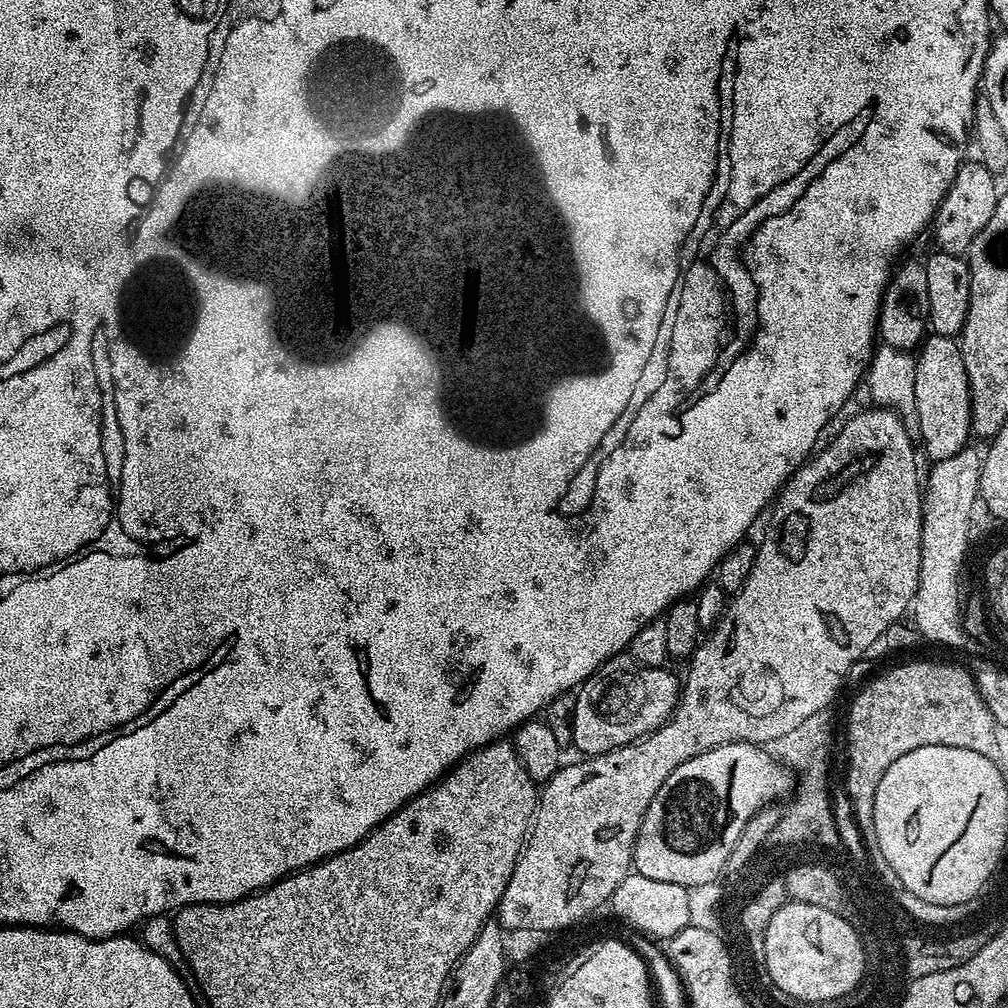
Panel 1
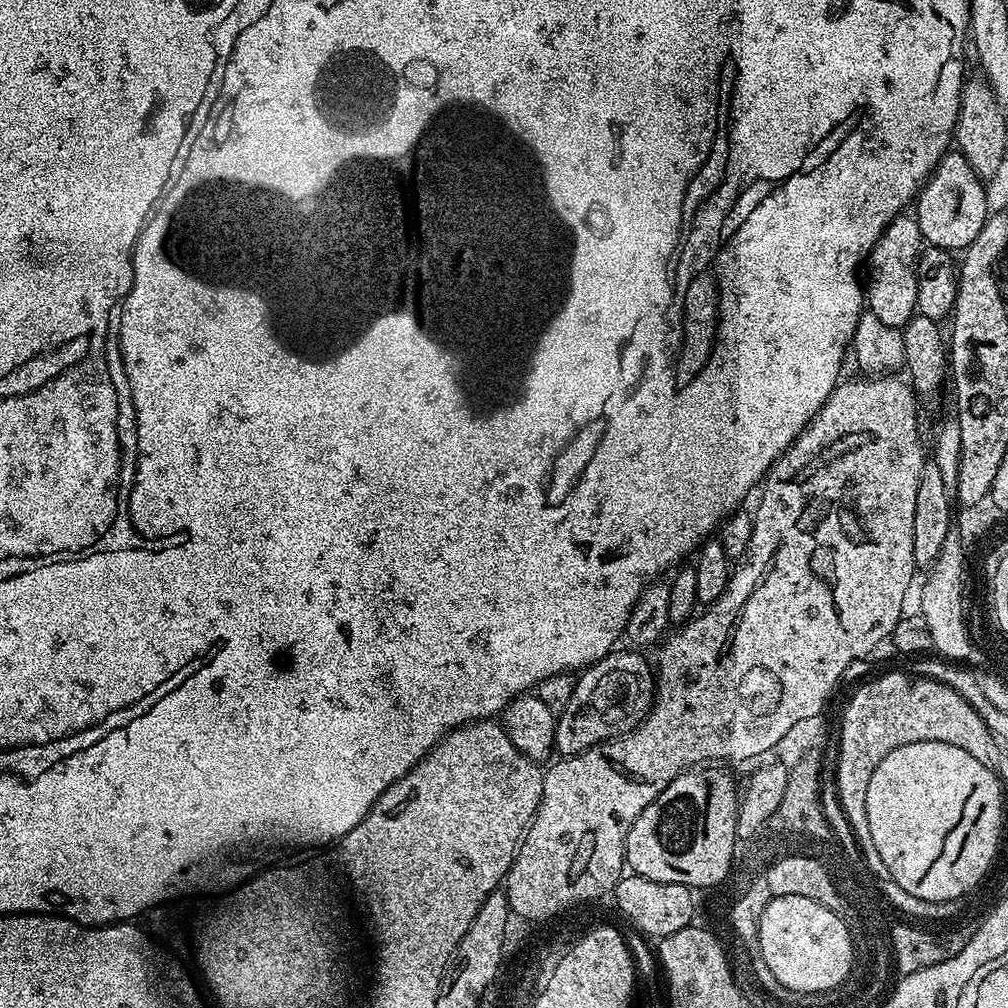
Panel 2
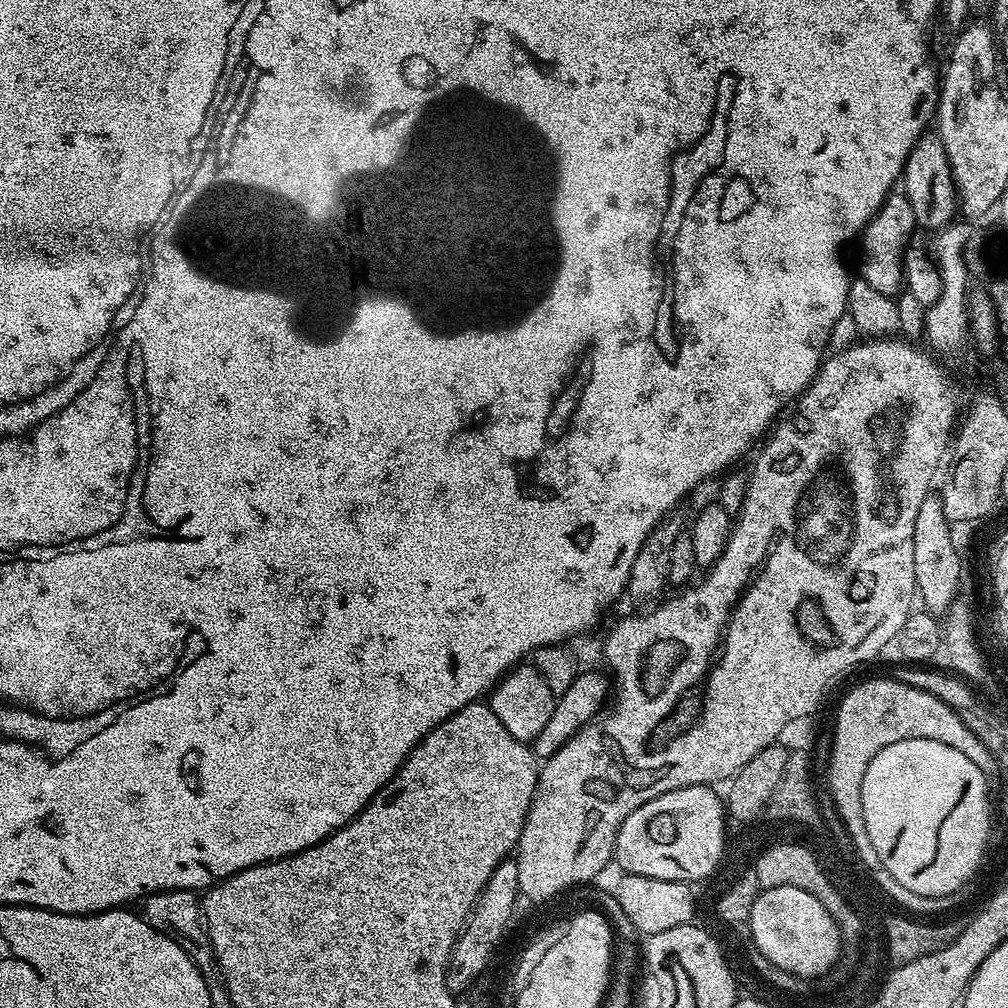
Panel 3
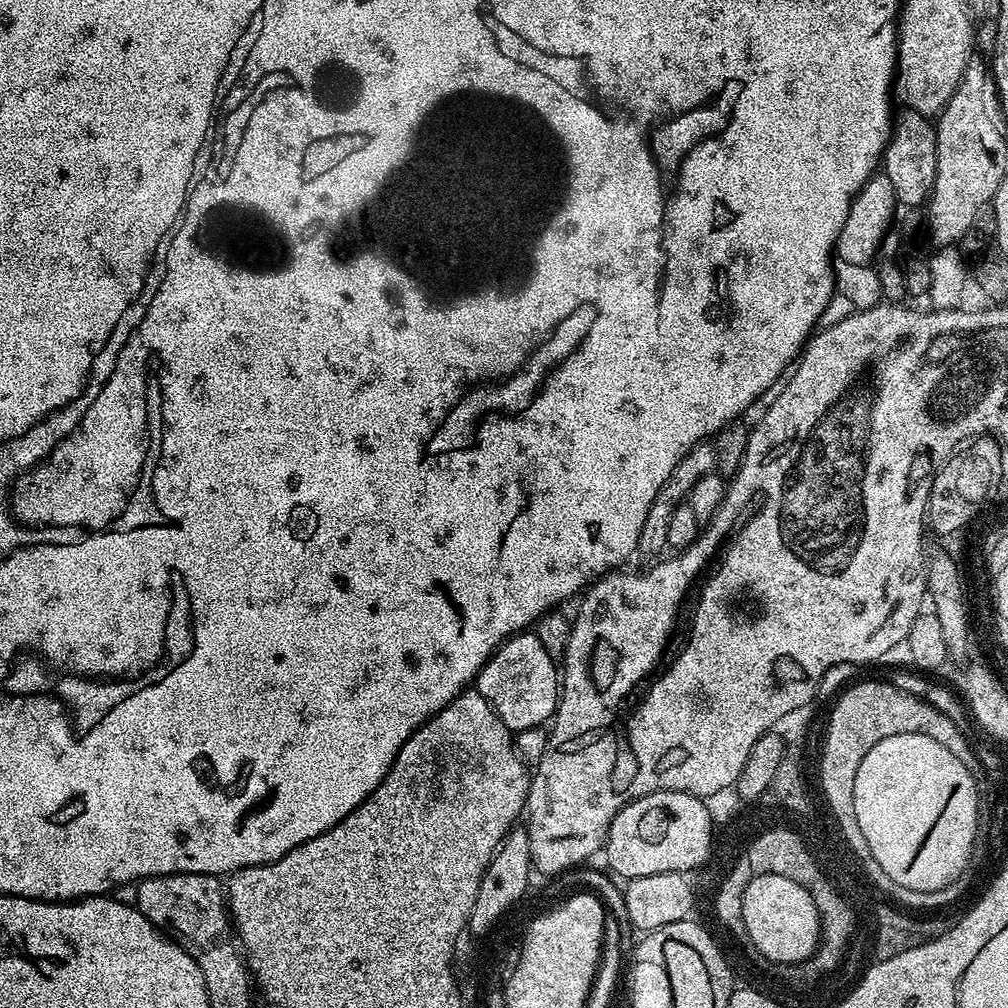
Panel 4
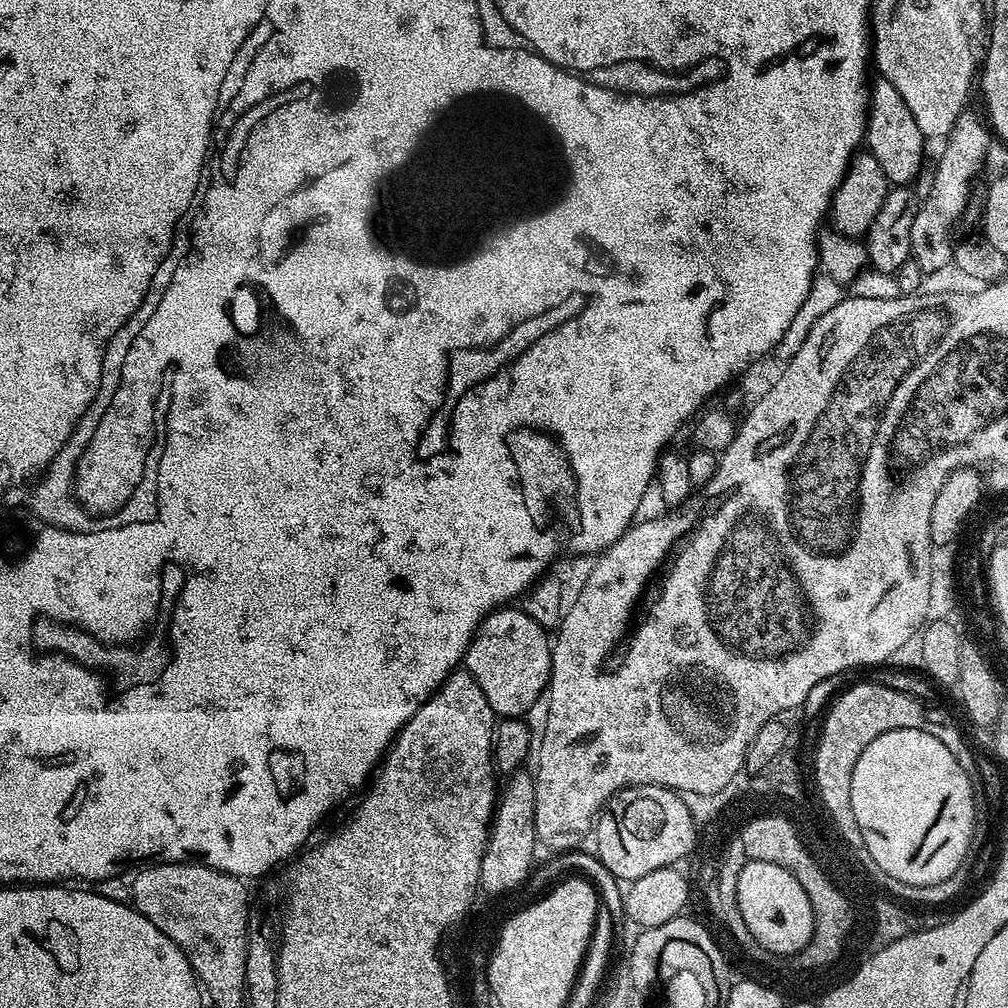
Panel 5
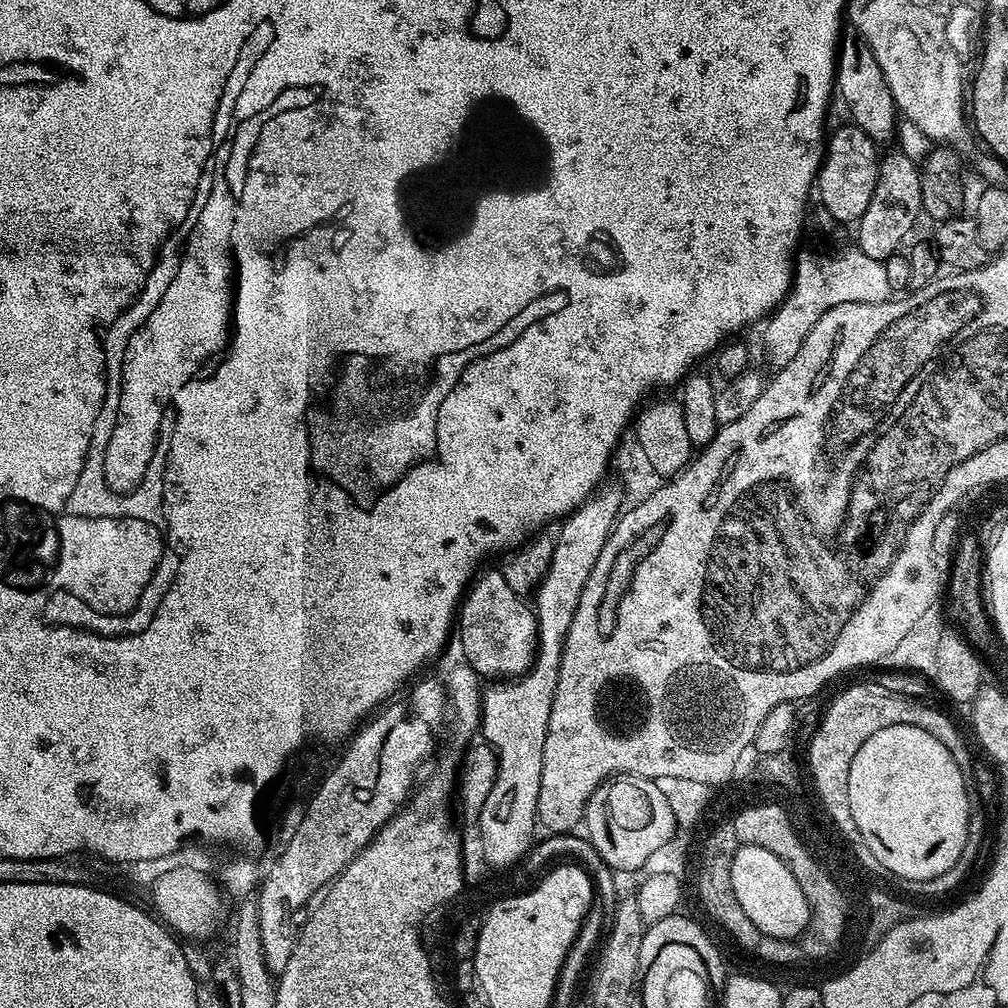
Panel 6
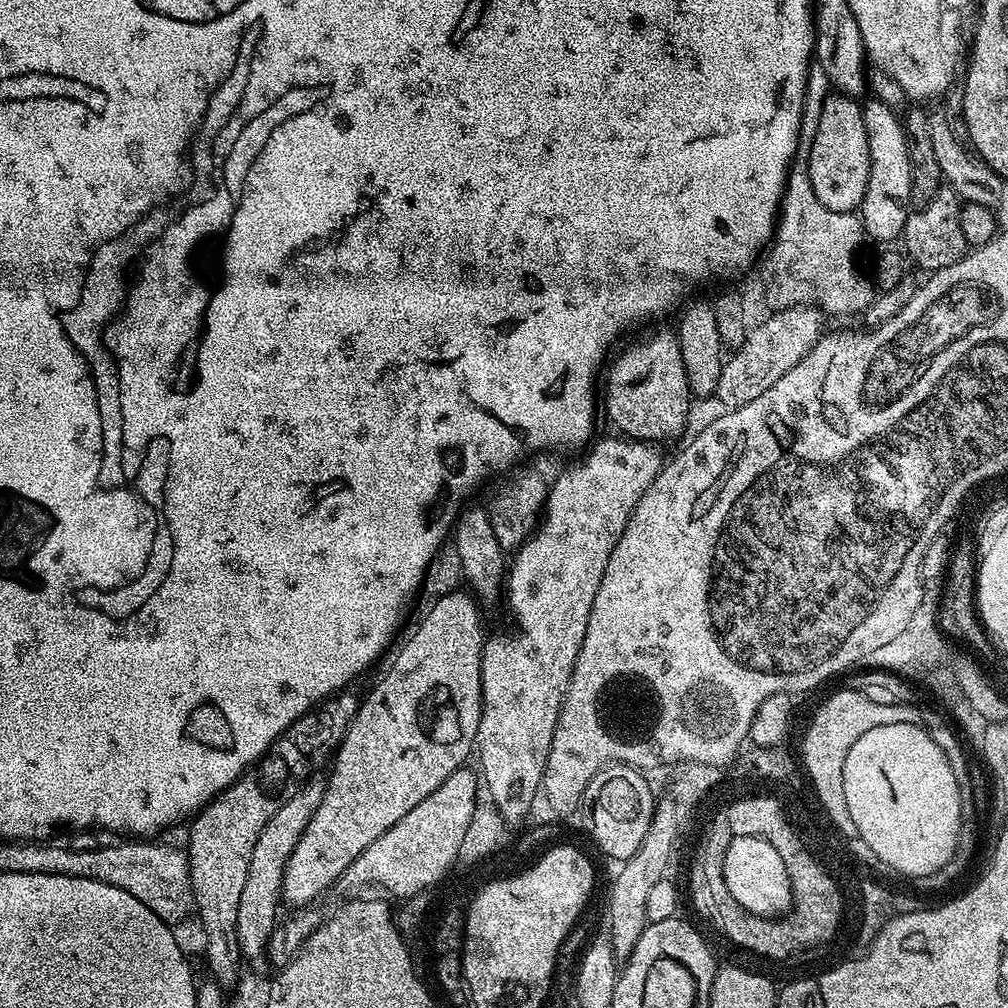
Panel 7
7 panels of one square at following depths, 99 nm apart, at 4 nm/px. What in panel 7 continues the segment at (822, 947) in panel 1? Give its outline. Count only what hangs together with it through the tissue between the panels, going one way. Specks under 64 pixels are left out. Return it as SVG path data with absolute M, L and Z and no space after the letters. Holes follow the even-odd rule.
M733 836L724 859L724 877L726 886L730 886L730 894L734 894L734 898L750 910L750 914L779 918L792 907L792 887L786 866L782 866L778 850L762 838Z

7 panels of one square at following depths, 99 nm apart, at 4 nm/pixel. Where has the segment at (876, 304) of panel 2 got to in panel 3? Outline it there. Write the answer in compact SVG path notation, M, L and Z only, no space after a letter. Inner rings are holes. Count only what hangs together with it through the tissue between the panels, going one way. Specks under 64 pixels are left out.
M902 194L885 196L880 208L872 219L864 225L864 231L858 237L860 243L859 279L865 280L878 294L892 298L901 291L902 273L904 270L904 250L909 247L912 231L917 231L918 225L914 218L914 210L910 202Z

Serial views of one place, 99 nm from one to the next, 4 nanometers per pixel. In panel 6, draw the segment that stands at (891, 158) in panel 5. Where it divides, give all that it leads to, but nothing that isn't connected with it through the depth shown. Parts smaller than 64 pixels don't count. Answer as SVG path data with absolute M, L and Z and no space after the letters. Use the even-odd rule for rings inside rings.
M855 30L845 31L838 45L834 88L847 104L846 112L851 123L864 131L871 140L883 142L893 139L898 113L894 98L890 94L890 86L886 86L886 74L882 74L882 66L878 66L874 50L870 50L868 43Z

